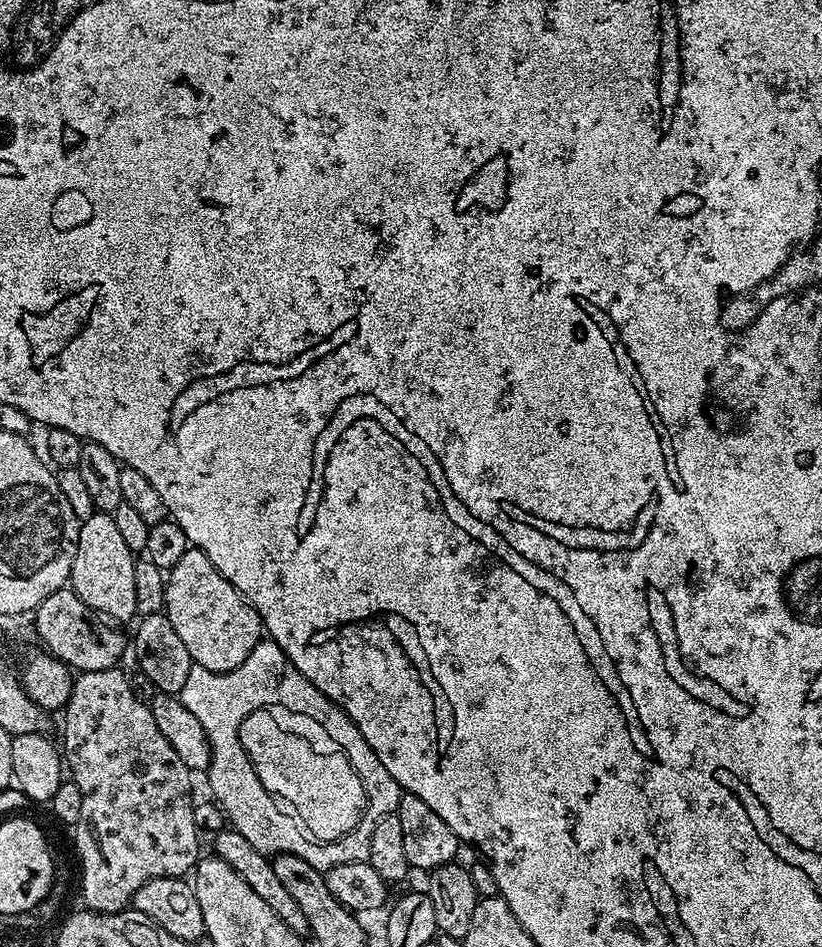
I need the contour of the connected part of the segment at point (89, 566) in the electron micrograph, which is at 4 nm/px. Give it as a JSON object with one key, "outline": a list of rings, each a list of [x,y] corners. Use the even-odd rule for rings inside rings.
{"outline":[[[95,511],[90,518],[82,521],[76,557],[72,563],[70,587],[73,592],[86,602],[86,606],[112,622],[133,619],[136,616],[134,602],[134,566],[137,557],[126,546],[118,526],[114,526],[114,518],[107,512]]]}

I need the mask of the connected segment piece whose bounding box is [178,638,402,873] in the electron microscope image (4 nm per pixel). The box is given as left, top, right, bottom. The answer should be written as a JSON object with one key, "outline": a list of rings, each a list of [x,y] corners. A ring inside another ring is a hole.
{"outline":[[[261,638],[258,646],[250,650],[246,662],[229,672],[211,672],[206,666],[193,664],[178,699],[202,722],[209,738],[212,761],[206,771],[208,788],[231,831],[242,834],[254,850],[265,854],[294,854],[323,873],[334,866],[342,866],[342,862],[368,862],[374,826],[395,813],[402,789],[390,778],[390,770],[382,766],[378,754],[374,754],[370,742],[362,738],[362,730],[354,726],[346,710],[326,698],[271,638]],[[319,723],[324,724],[328,732],[320,732]],[[268,792],[281,796],[296,811],[297,818],[308,827],[314,839],[332,841],[319,844],[311,840],[298,821],[280,812],[275,798]]]}

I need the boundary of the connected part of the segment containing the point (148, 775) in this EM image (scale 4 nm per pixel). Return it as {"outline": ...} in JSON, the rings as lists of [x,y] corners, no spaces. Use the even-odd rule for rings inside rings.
{"outline":[[[119,667],[93,672],[79,673],[72,682],[72,696],[62,709],[64,715],[64,744],[62,743],[62,756],[66,761],[70,779],[82,790],[82,818],[74,825],[76,832],[76,852],[80,855],[80,888],[84,891],[84,900],[93,912],[123,912],[132,903],[132,895],[145,884],[147,880],[162,878],[163,876],[187,877],[195,869],[201,859],[200,836],[196,826],[196,809],[192,800],[193,773],[183,764],[181,758],[175,753],[175,748],[163,736],[158,728],[158,722],[149,705],[144,704],[136,697],[134,689],[128,685],[126,677],[120,673]]]}

